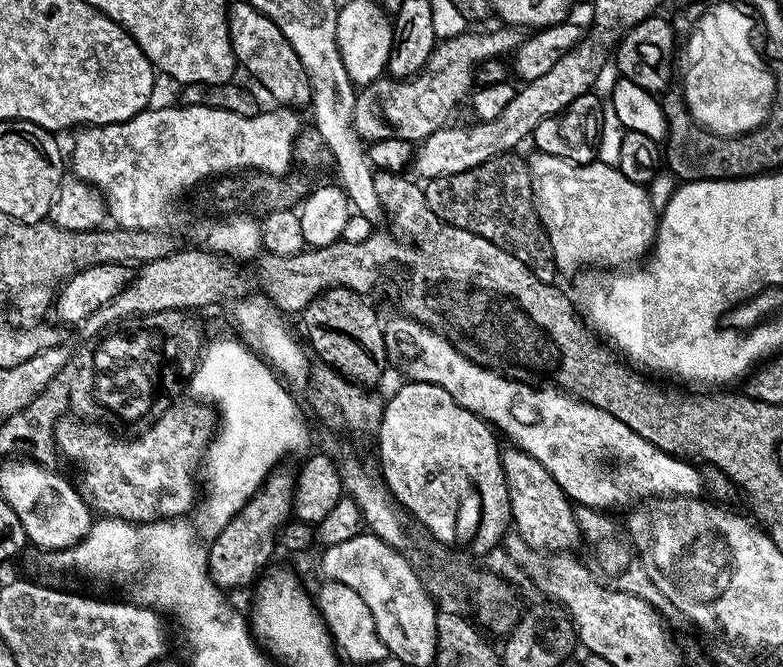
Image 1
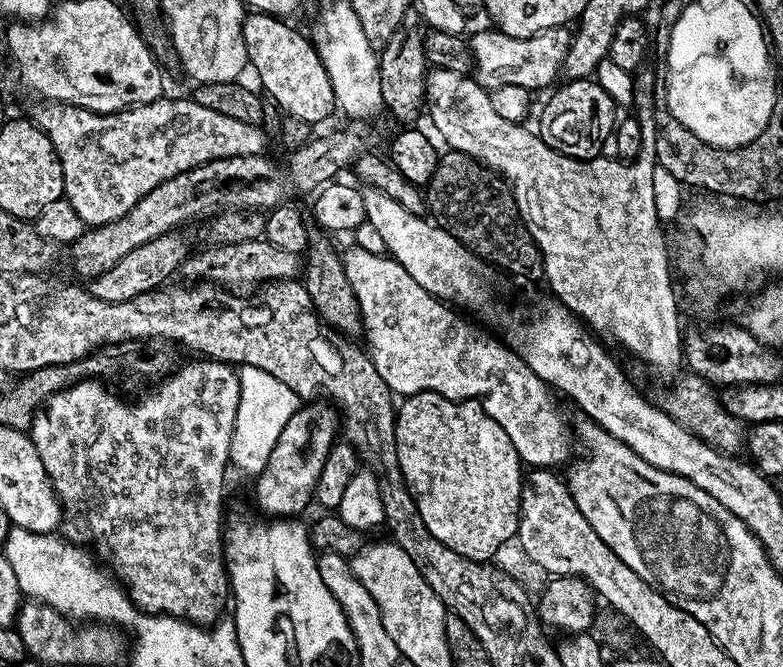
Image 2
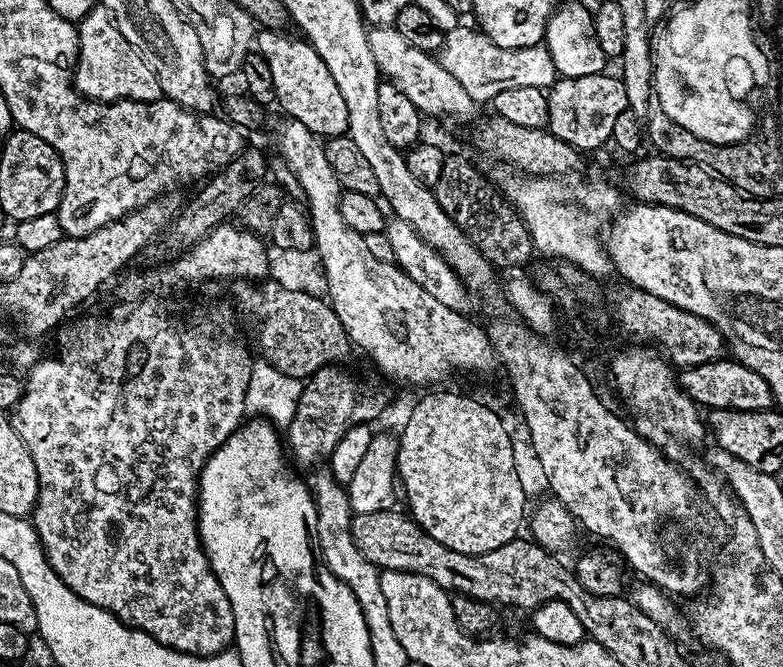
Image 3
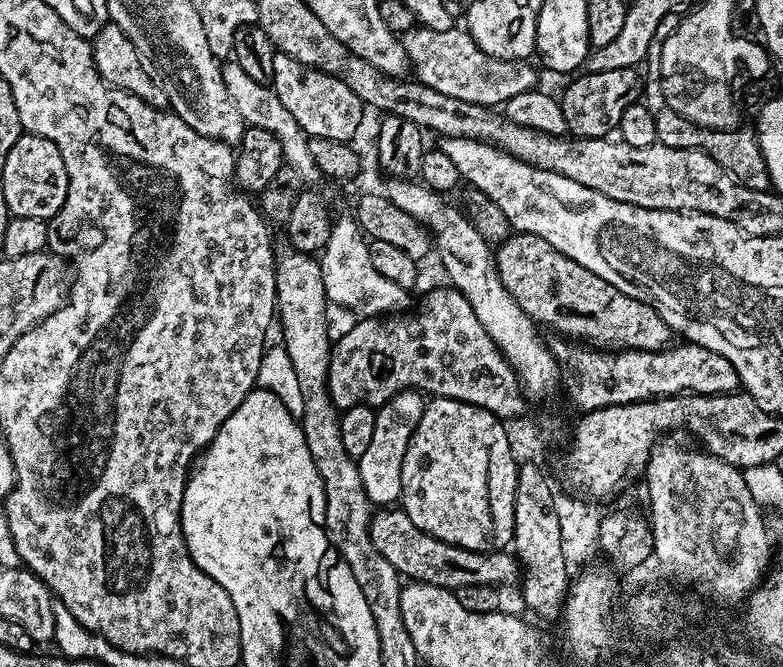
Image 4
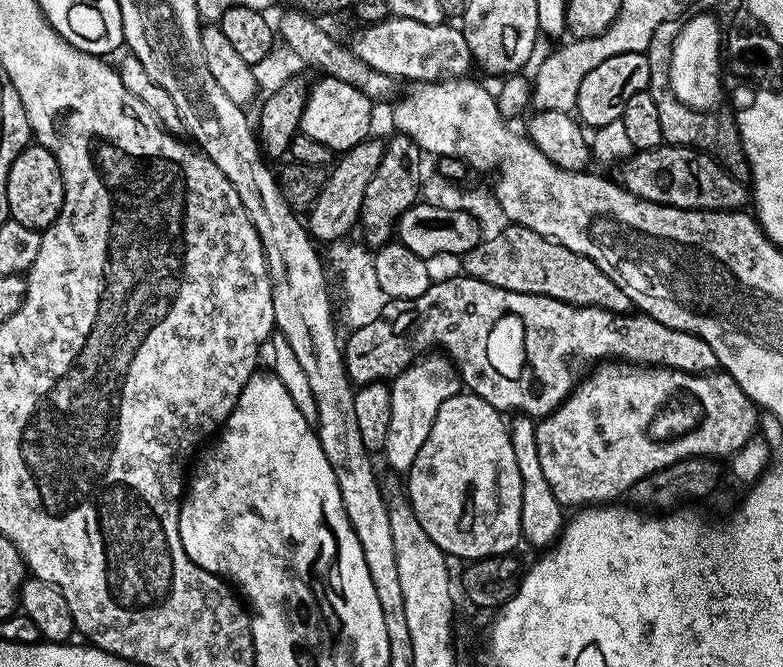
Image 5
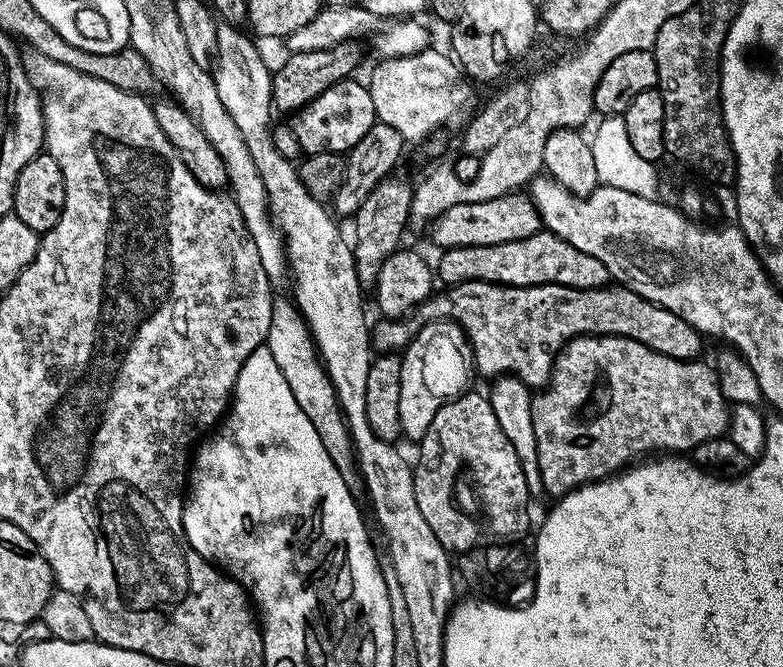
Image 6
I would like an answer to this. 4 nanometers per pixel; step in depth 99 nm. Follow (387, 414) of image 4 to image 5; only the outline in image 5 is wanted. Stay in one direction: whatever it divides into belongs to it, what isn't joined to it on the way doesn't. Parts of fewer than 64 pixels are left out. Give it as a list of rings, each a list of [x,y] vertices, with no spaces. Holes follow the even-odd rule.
[[[425,354],[417,358],[391,381],[390,431],[386,434],[382,457],[394,471],[406,474],[410,466],[414,466],[414,458],[418,458],[418,450],[422,450],[422,442],[426,442],[434,418],[438,418],[438,406],[442,406],[446,398],[457,395],[461,388],[456,367],[444,354]]]

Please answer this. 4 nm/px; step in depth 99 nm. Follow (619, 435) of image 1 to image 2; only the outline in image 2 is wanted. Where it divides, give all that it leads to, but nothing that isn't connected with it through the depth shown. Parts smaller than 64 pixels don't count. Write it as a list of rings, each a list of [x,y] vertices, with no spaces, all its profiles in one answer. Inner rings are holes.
[[[349,246],[343,249],[342,259],[354,298],[358,298],[364,323],[362,336],[368,339],[366,351],[374,362],[374,370],[382,374],[382,382],[392,393],[407,398],[419,392],[436,392],[448,400],[475,400],[483,412],[506,430],[525,465],[552,470],[557,467],[555,464],[569,463],[574,440],[569,425],[564,425],[556,409],[553,389],[503,339],[484,337],[445,301],[422,290],[387,254],[379,256]]]

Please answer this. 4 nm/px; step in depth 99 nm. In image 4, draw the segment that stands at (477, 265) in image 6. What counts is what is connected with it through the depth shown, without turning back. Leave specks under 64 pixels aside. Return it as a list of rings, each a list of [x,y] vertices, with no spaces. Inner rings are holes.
[[[529,232],[509,235],[495,249],[494,259],[501,282],[514,302],[539,325],[545,324],[564,336],[589,340],[589,345],[604,350],[659,352],[669,347],[674,333],[646,302],[622,294],[618,286],[610,286],[606,278],[598,278],[586,266],[578,266],[574,258],[566,258],[550,242]]]

